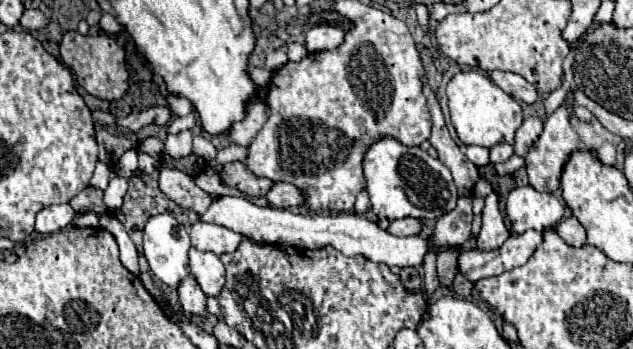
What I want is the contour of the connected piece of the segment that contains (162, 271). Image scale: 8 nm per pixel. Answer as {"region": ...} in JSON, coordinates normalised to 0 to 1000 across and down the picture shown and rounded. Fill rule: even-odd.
{"region":[[[254,610],[232,633],[226,662],[226,731],[239,765],[239,782],[258,805],[267,822],[283,822],[286,805],[299,788],[295,771],[295,719],[299,719],[299,668],[292,650],[286,650],[273,616]]]}

